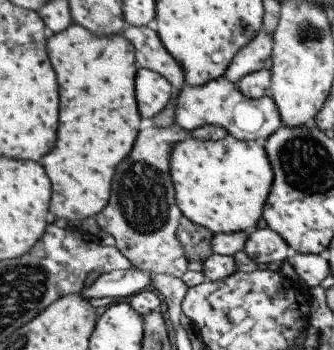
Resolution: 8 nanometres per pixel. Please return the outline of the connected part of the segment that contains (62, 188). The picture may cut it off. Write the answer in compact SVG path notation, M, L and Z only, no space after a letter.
M77 23L59 34L51 34L48 40L47 52L59 80L61 110L58 143L41 163L51 178L51 213L57 218L80 221L95 218L111 203L112 184L119 165L131 155L139 132L146 125L136 97L140 67L135 51L135 45L124 32L99 36Z

